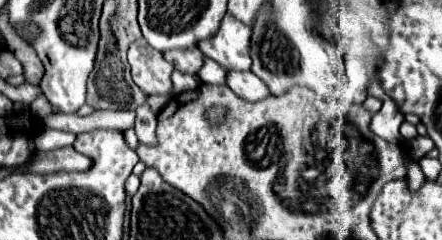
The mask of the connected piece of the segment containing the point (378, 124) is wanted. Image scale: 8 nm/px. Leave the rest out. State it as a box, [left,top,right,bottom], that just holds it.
[369,83,405,143]

